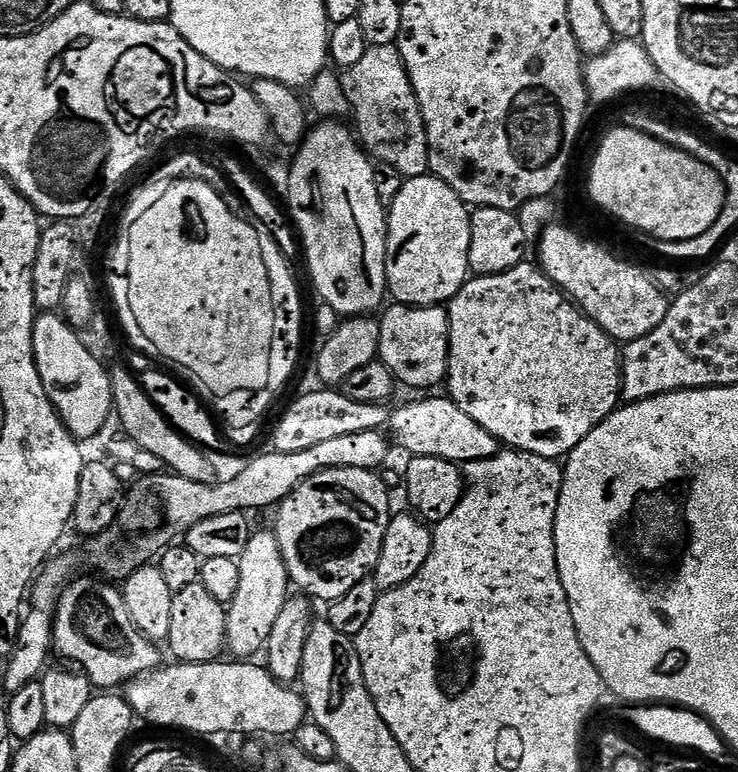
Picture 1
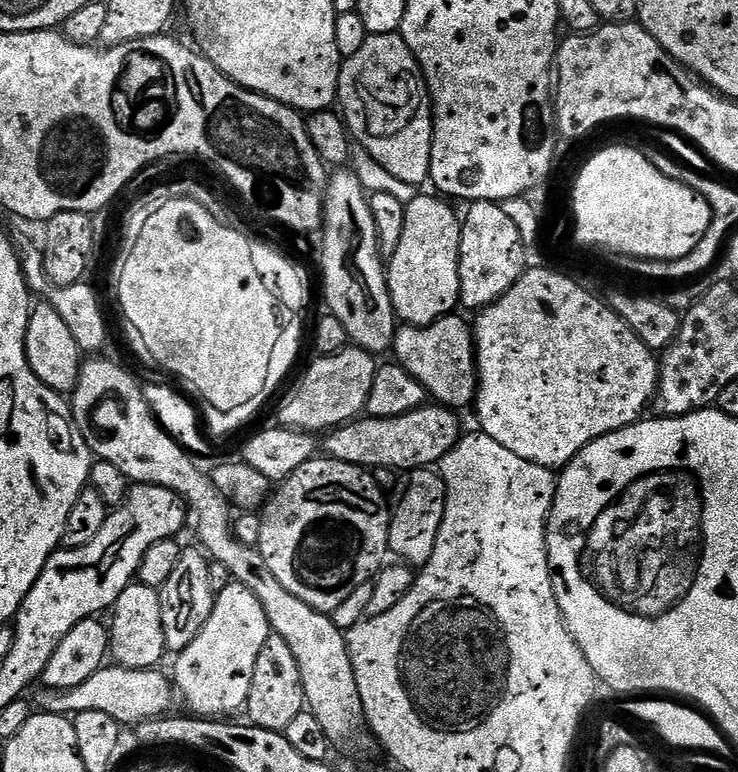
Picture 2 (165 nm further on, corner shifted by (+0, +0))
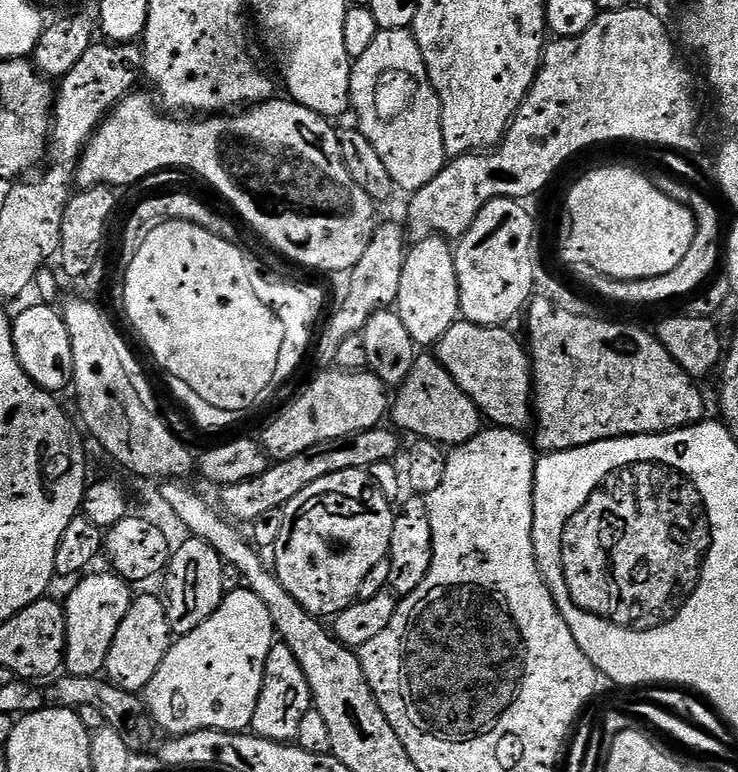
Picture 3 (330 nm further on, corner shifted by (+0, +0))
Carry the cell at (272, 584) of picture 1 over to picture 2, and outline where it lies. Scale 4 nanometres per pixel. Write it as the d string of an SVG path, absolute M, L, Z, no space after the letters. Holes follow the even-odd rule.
M246 590L241 596L220 594L215 597L212 613L206 626L175 657L176 676L174 688L184 699L189 713L200 718L228 718L231 712L245 707L250 694L250 682L254 678L254 662L258 662L258 654L262 646L266 646L266 638L270 634L266 610L262 610L262 602L254 598Z

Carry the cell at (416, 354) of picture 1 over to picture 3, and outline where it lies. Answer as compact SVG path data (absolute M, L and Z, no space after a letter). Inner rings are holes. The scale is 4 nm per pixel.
M460 318L450 326L450 330L446 330L446 334L442 334L440 343L435 345L434 355L440 361L440 365L448 371L454 383L471 398L474 406L480 411L481 417L489 425L520 430L527 420L529 423L533 415L534 393L525 349L522 344L520 349L519 342L508 331L507 327L487 328Z

